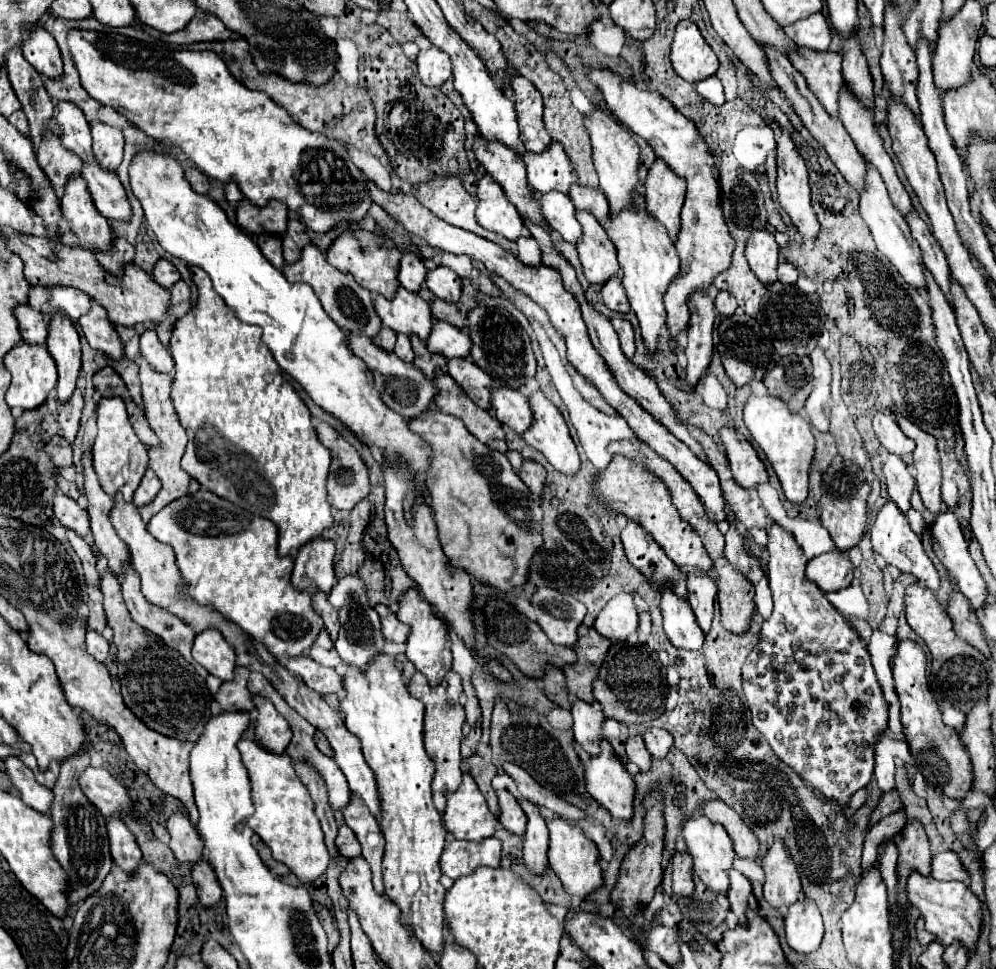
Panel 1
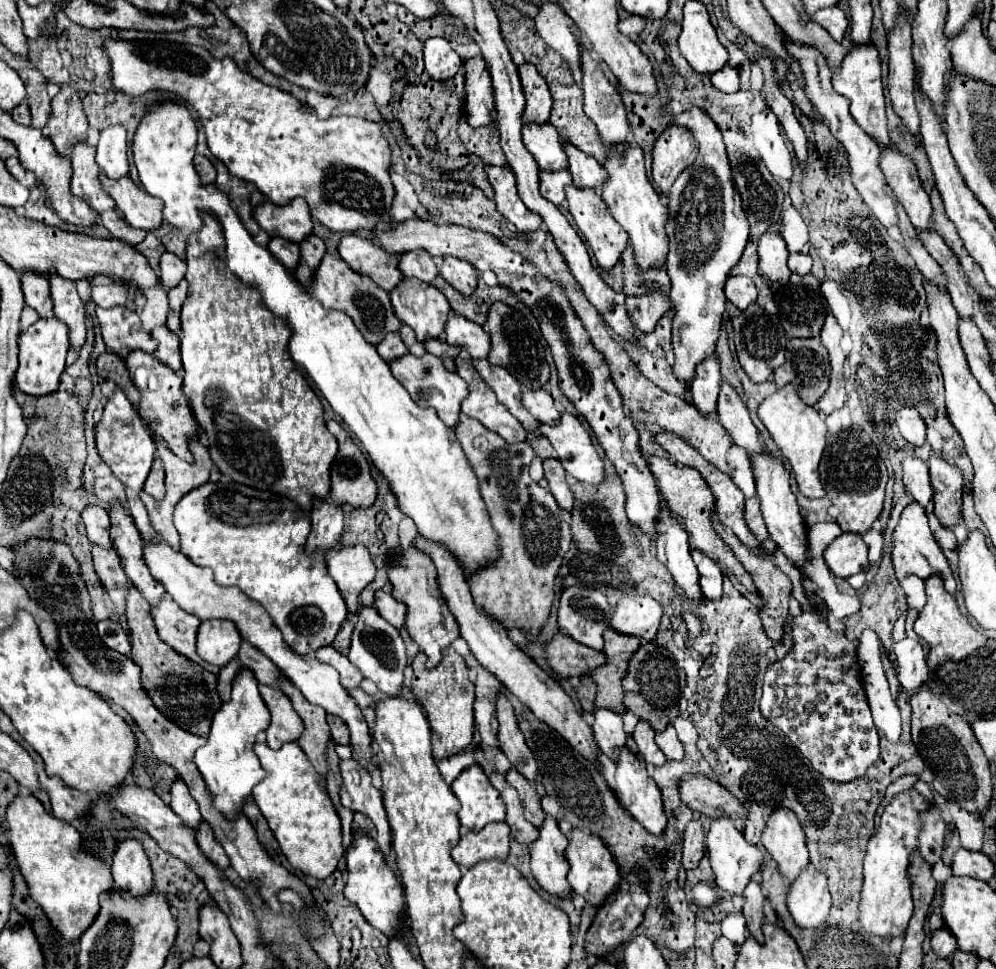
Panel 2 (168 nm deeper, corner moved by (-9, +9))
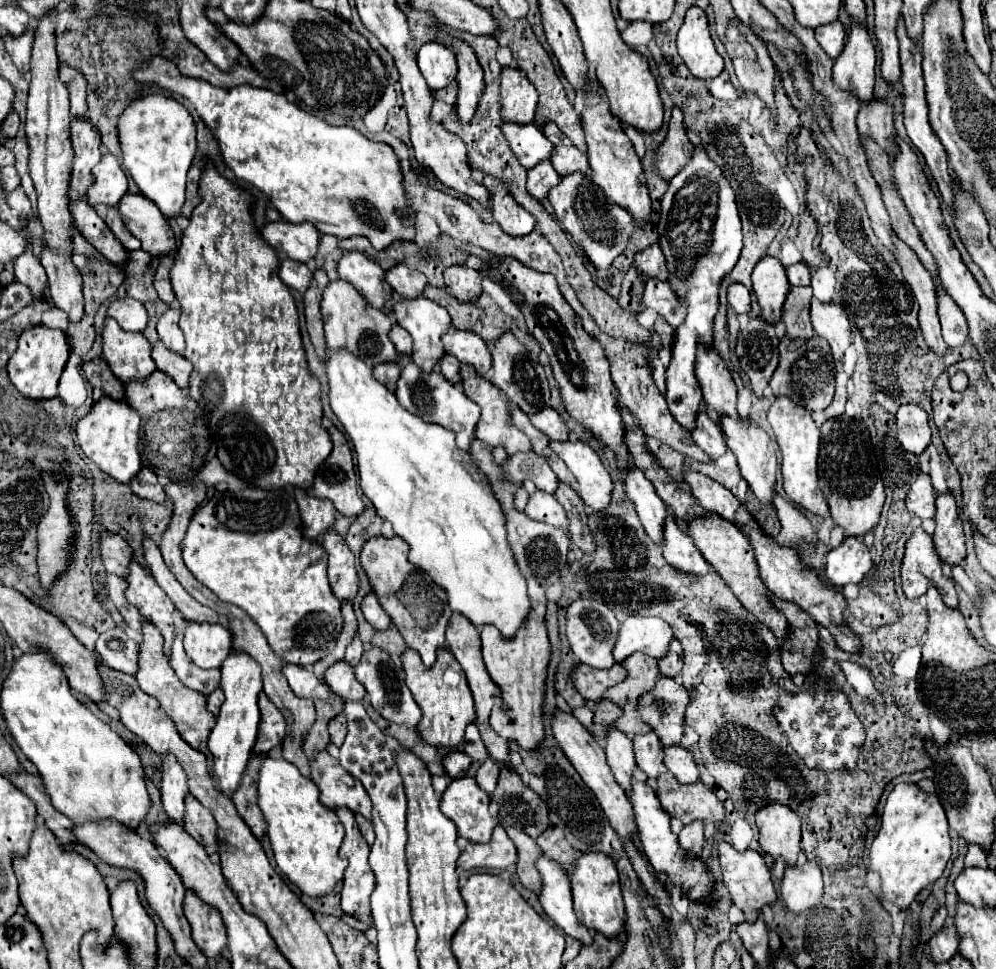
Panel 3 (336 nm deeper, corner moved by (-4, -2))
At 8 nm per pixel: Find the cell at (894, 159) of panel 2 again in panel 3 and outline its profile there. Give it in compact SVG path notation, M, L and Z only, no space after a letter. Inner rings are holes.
M872 100L868 106L862 106L858 112L858 132L860 138L874 138L882 150L886 150L890 162L898 156L896 128L892 124L892 106Z

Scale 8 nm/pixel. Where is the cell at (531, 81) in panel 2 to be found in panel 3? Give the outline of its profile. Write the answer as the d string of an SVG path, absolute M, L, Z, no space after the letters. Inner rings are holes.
M516 68L502 70L500 102L502 102L504 122L514 122L514 124L532 124L534 122L538 94L520 70L516 70Z

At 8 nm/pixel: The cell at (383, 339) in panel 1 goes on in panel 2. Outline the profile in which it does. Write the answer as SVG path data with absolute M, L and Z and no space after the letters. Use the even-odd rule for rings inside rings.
M391 333L391 335L387 335L387 337L377 345L377 353L381 355L383 361L391 363L391 359L395 361L395 359L407 355L407 347L405 347L405 343L401 341L399 333Z

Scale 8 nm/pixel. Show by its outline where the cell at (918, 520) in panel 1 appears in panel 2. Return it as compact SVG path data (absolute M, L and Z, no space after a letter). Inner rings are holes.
M939 527L939 529L935 531L935 539L937 539L937 543L941 545L941 549L956 550L959 545L953 531L951 531L951 529L945 529L945 527Z

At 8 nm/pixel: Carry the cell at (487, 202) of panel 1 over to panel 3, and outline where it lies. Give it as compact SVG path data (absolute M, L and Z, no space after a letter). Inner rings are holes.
M484 176L482 184L492 196L494 202L494 220L500 224L500 228L510 236L526 236L534 230L536 220L510 196L506 186L494 178Z

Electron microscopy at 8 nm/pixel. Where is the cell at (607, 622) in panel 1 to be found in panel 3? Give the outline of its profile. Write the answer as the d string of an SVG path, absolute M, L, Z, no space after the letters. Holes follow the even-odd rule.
M628 616L620 624L618 642L614 644L614 660L622 662L634 652L644 652L652 658L662 658L668 652L672 628L654 616Z

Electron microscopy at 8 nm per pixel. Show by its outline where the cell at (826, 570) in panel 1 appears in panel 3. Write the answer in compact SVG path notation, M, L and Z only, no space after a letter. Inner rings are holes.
M844 538L844 542L826 556L826 578L838 588L860 584L870 570L870 552L860 538Z

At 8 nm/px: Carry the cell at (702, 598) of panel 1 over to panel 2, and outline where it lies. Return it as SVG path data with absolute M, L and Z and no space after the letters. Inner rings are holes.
M691 549L691 557L697 565L699 571L699 585L703 595L709 601L719 599L719 595L723 593L723 573L719 569L719 565L715 561L711 561L703 551L699 549Z

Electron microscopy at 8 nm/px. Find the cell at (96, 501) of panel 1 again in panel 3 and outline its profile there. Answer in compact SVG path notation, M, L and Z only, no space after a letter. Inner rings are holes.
M136 560L130 562L130 574L126 576L128 588L126 598L130 604L134 604L140 614L150 620L160 634L164 636L164 650L170 650L174 640L174 604L162 590L158 590L158 584L148 574L144 566L140 566Z

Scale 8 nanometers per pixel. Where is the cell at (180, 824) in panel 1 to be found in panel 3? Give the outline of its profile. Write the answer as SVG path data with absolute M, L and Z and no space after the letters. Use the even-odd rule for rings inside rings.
M174 756L164 758L164 774L162 774L162 804L168 816L174 822L182 822L186 814L184 800L188 796L188 786L186 786L186 774L180 768L180 764L174 760Z

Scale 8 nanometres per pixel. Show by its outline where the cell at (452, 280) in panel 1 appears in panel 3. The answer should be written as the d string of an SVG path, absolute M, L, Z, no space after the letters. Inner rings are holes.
M450 266L444 270L444 282L446 288L450 290L450 294L454 298L458 298L460 302L476 302L478 296L482 294L482 274L474 268L468 266Z

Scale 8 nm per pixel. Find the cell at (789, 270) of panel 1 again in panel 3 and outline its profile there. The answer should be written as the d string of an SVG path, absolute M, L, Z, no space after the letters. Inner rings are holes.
M798 262L798 264L792 264L786 268L786 274L788 274L788 280L792 286L808 286L810 284L810 272L808 272L808 266Z

